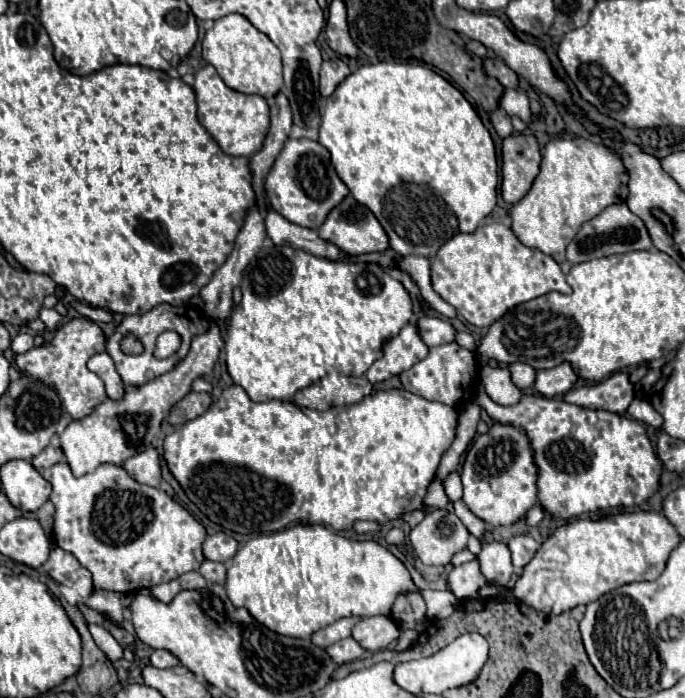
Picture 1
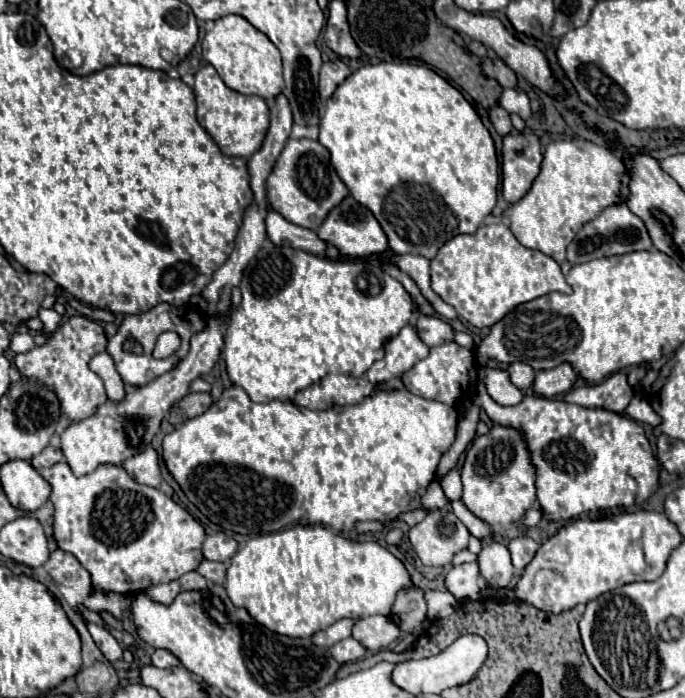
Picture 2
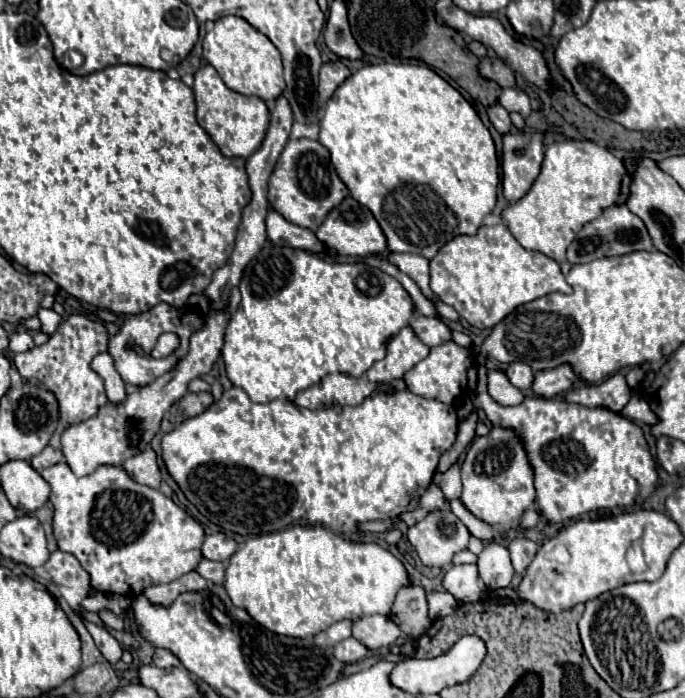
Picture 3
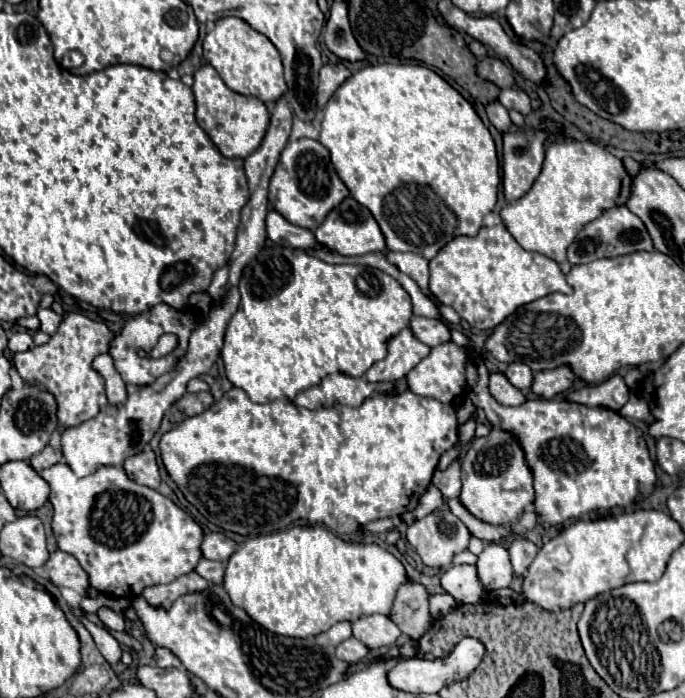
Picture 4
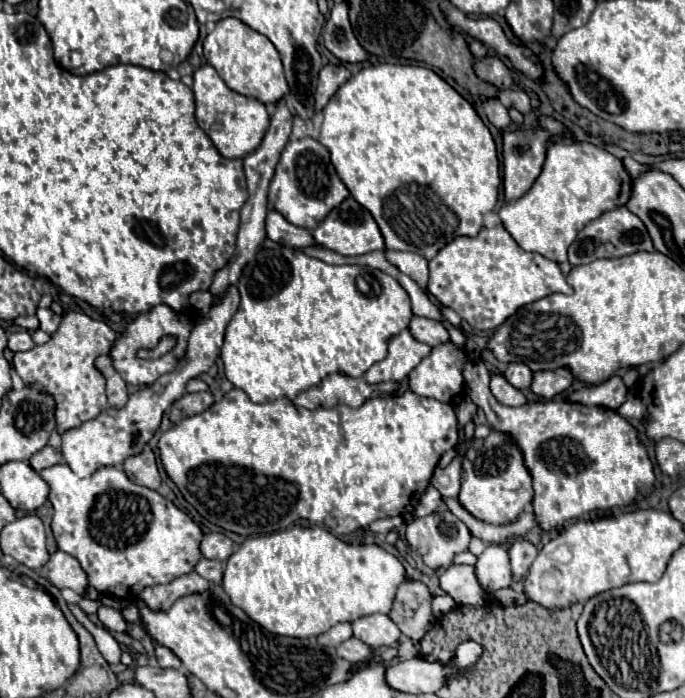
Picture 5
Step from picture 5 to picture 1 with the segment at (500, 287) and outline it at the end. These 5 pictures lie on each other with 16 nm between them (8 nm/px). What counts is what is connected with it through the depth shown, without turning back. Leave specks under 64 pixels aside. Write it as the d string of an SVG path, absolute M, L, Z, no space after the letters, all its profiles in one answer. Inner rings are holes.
M502 222L482 224L470 234L452 236L432 260L432 286L474 326L490 326L516 304L552 290L572 292L558 262L536 248L524 246Z

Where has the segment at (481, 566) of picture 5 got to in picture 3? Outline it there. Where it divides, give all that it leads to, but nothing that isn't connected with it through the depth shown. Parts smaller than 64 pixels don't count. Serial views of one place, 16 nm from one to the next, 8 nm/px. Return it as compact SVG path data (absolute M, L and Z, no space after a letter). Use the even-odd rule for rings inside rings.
M488 542L478 554L478 570L486 588L506 588L514 576L508 548L500 542Z

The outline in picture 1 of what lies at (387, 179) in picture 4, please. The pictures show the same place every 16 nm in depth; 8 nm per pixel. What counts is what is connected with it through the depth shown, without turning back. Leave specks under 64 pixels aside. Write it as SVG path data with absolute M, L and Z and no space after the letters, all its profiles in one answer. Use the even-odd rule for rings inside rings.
M378 62L378 64L366 64L360 66L356 72L352 72L332 96L326 98L326 108L320 124L320 144L328 148L332 156L332 164L340 176L340 180L348 186L350 194L364 206L368 206L374 216L380 220L384 230L388 232L390 246L402 254L402 256L434 256L444 240L452 238L454 234L462 232L474 232L482 218L486 218L494 206L496 206L496 186L498 186L498 162L494 152L494 142L490 138L490 132L484 128L480 116L474 112L470 102L464 98L464 94L454 88L446 78L436 74L432 68L422 64L396 64L396 62Z

